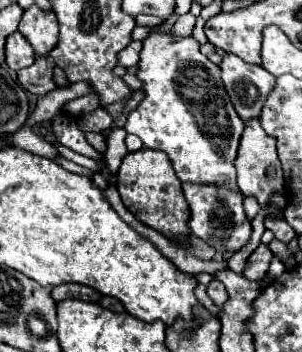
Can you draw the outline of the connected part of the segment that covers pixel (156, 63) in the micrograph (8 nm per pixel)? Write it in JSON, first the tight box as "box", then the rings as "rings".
{"box":[125,31,243,191],"rings":[[[153,31],[143,41],[137,77],[143,81],[145,99],[129,113],[125,131],[137,135],[145,147],[165,151],[183,183],[223,185],[239,191],[235,185],[235,157],[243,121],[229,101],[219,67],[199,51],[199,43],[193,37],[173,43],[171,33]]]}

